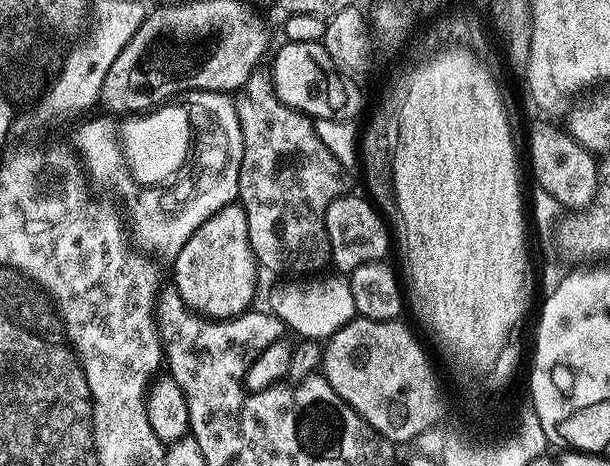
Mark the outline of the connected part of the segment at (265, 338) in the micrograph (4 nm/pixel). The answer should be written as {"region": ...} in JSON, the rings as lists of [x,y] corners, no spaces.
{"region":[[[169,290],[169,293],[166,291],[160,297],[157,318],[159,333],[163,337],[167,370],[184,392],[185,399],[191,396],[191,388],[195,388],[195,384],[199,384],[199,392],[203,392],[207,384],[223,384],[227,392],[245,390],[243,376],[252,365],[253,354],[259,355],[271,345],[280,343],[285,333],[285,325],[274,313],[255,311],[248,310],[231,319],[210,319],[188,308],[175,290]]]}

